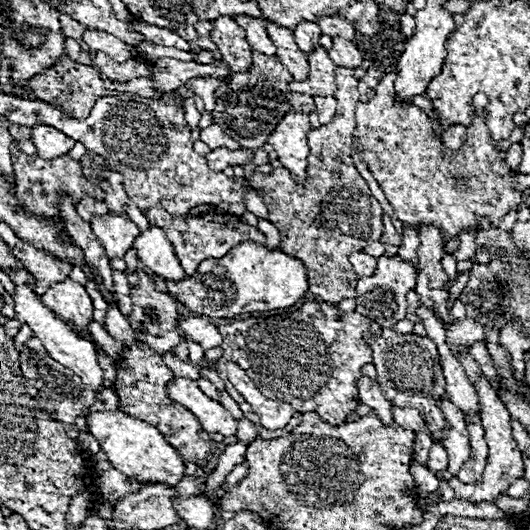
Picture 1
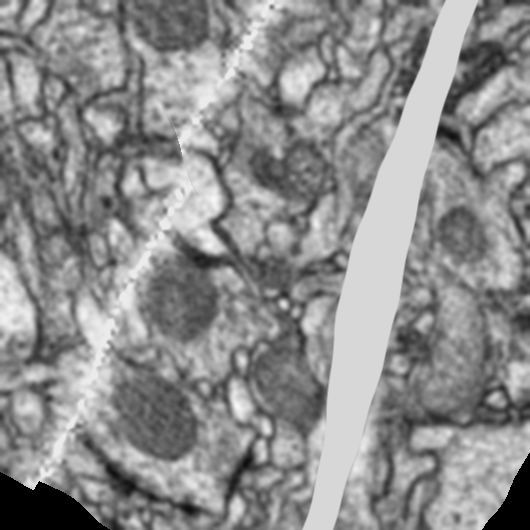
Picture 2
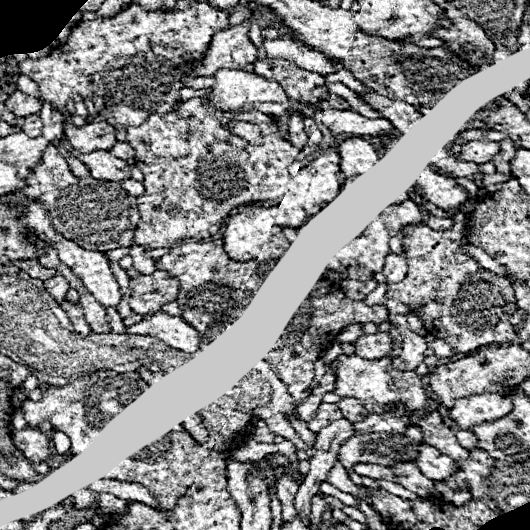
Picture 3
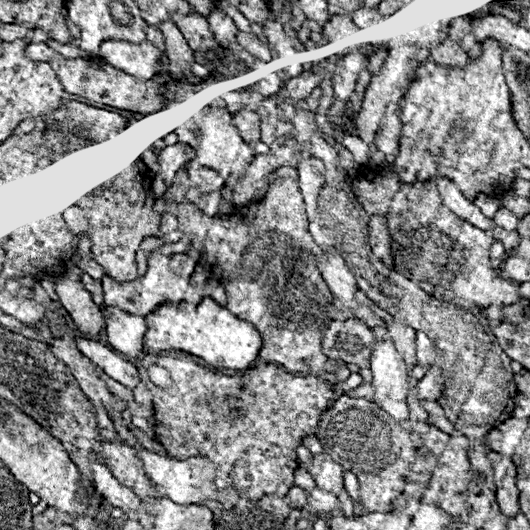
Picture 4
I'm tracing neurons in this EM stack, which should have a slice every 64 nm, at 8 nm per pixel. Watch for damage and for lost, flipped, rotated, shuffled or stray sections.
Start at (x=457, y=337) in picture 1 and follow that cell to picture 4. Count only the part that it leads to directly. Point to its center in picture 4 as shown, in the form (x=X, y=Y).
(x=430, y=389)

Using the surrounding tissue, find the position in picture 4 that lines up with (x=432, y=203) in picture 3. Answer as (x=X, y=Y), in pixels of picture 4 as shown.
(x=87, y=289)

